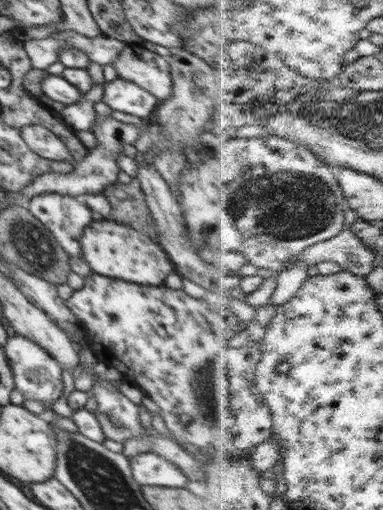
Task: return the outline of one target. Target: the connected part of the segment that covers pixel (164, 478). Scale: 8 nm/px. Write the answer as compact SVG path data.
M148 452L129 459L133 478L140 485L184 488L191 483L188 476L171 461L161 455Z

